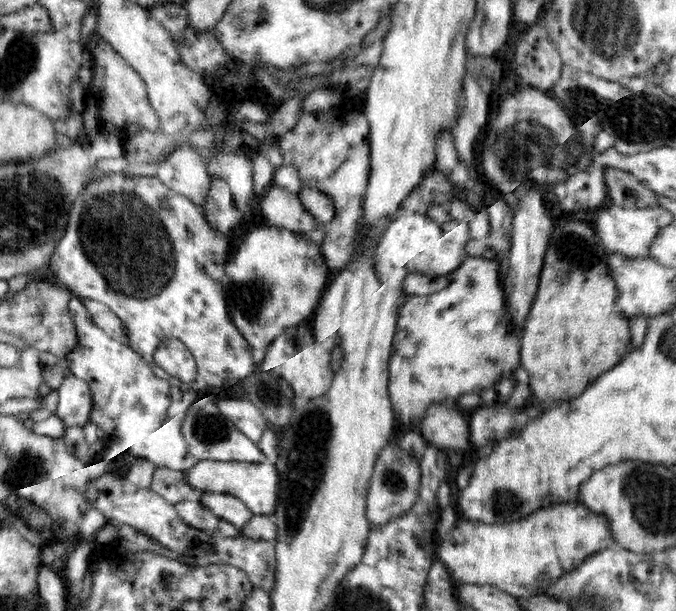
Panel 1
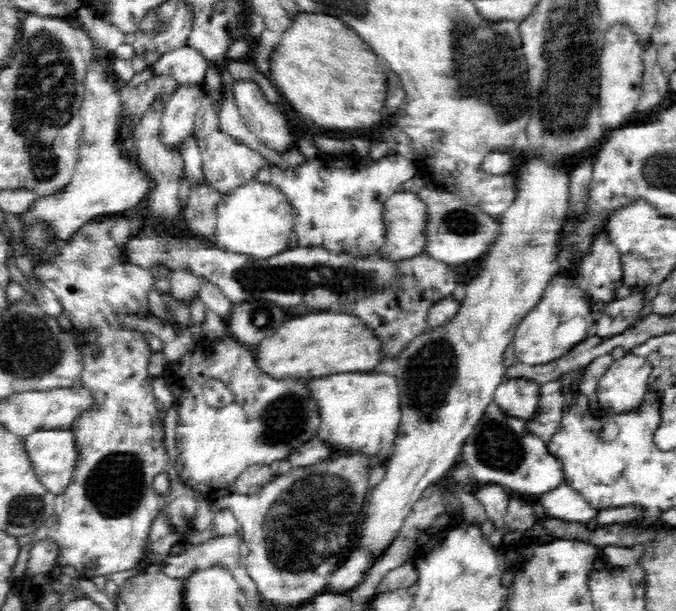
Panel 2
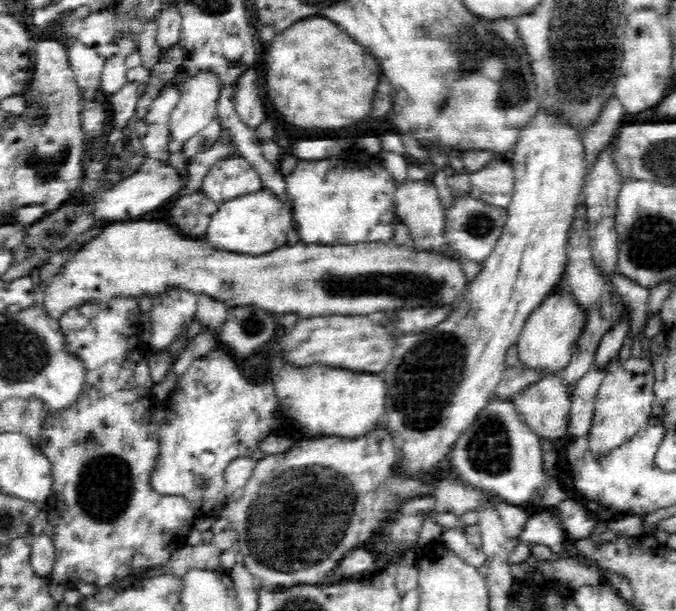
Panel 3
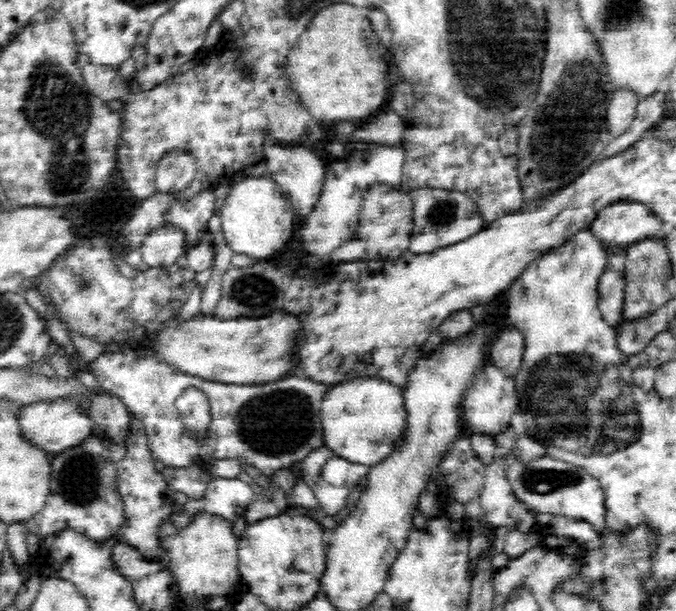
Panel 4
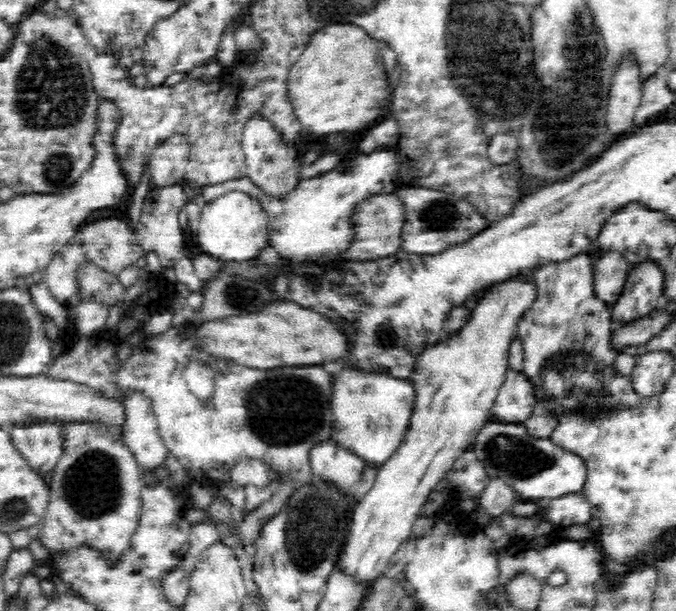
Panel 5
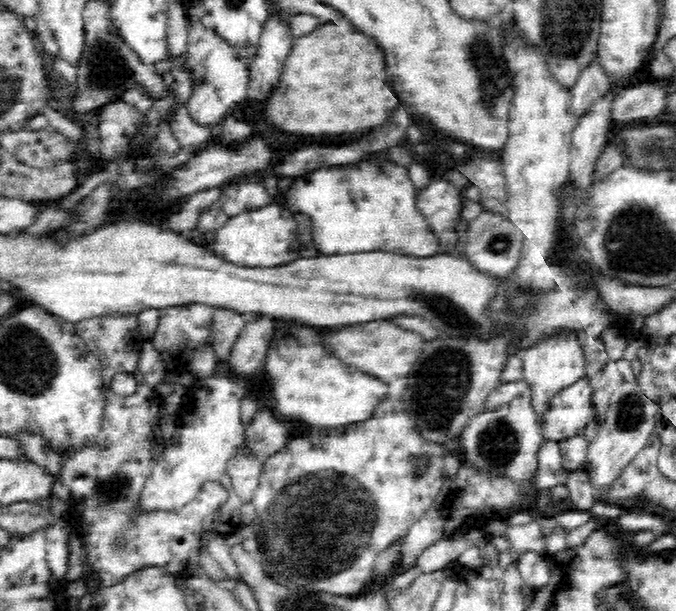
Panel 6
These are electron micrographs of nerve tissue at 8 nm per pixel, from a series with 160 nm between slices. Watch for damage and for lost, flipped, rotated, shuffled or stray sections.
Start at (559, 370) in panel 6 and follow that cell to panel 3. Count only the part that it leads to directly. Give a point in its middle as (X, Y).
(548, 340)

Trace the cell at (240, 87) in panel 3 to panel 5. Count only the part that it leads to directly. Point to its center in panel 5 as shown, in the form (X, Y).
(274, 169)

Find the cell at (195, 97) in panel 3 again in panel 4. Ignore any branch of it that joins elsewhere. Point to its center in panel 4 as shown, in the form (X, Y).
(177, 171)

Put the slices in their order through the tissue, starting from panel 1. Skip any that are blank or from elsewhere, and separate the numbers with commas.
1, 6, 3, 2, 5, 4

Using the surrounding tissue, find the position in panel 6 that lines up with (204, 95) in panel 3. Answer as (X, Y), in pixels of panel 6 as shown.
(215, 97)

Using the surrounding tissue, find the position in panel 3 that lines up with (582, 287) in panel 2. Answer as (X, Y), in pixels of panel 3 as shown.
(588, 276)

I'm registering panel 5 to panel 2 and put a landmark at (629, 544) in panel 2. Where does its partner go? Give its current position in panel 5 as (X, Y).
(631, 544)

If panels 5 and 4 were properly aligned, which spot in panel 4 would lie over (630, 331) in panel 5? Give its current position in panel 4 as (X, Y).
(634, 345)

